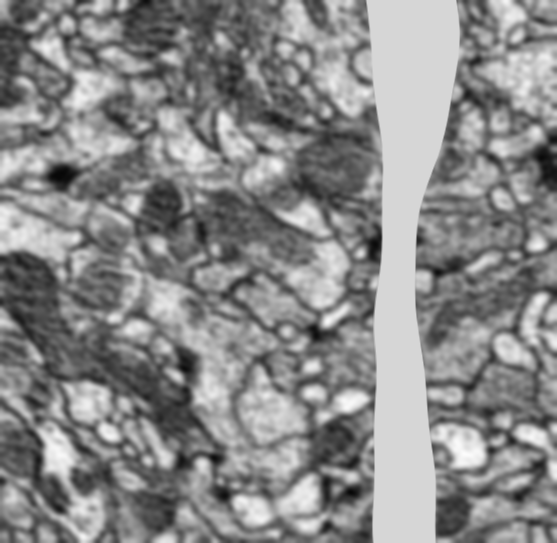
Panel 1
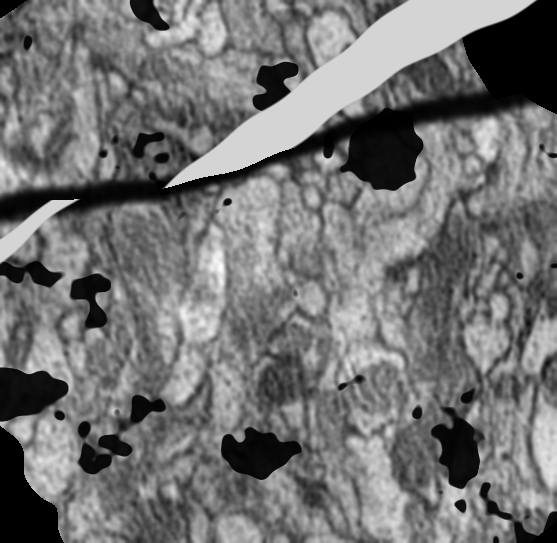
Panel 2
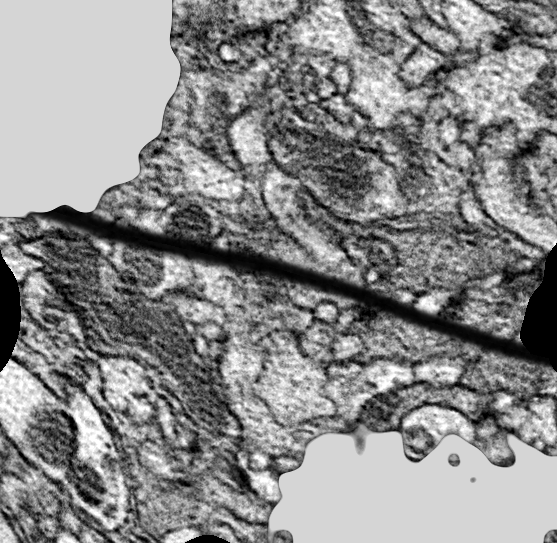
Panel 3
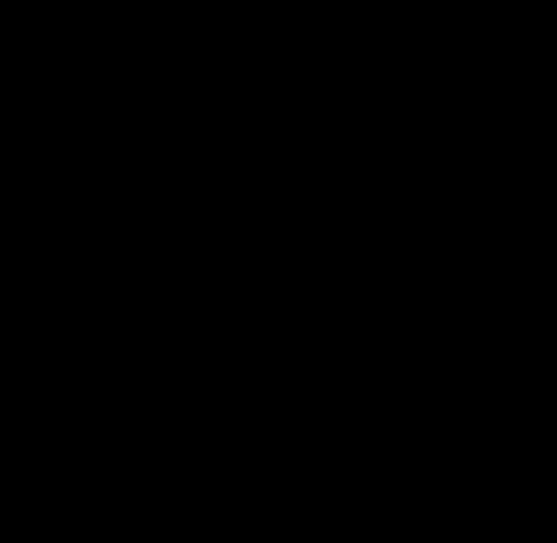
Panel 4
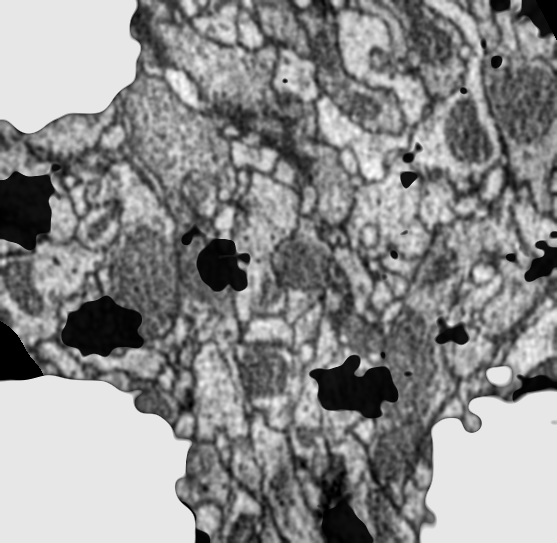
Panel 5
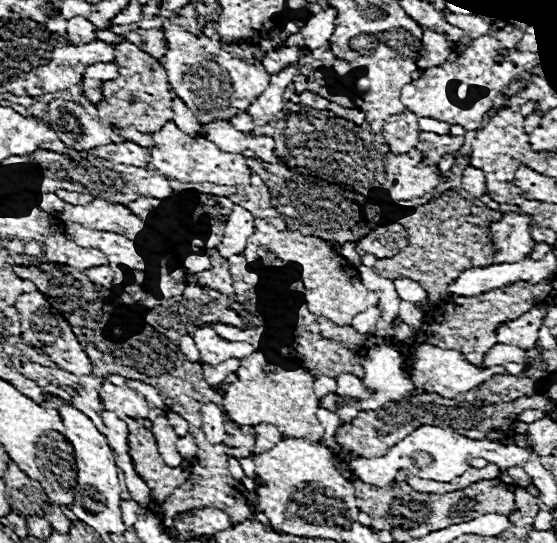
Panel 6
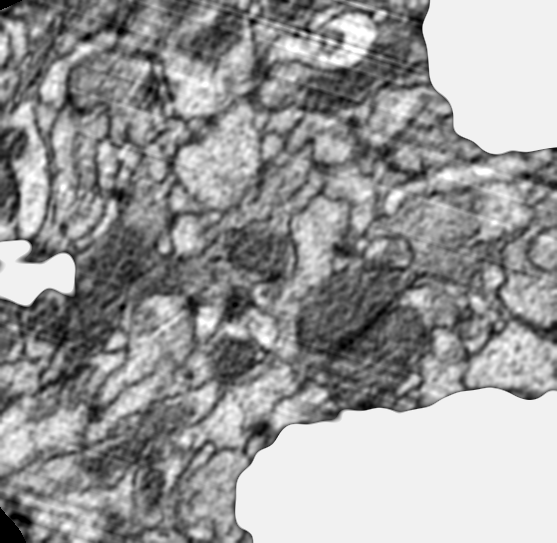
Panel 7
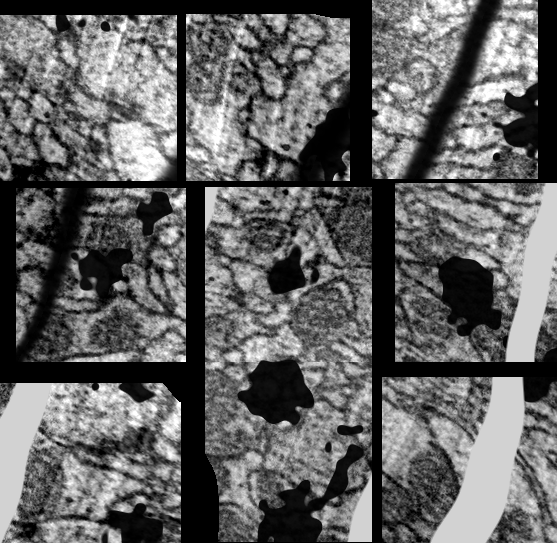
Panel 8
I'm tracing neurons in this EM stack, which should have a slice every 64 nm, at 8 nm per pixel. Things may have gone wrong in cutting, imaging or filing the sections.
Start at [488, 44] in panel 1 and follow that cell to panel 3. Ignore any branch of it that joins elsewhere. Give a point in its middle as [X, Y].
[439, 39]

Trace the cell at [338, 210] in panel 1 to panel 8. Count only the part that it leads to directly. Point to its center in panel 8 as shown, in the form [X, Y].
[417, 79]

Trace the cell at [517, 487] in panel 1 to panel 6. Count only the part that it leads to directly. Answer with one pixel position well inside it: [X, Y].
[544, 442]

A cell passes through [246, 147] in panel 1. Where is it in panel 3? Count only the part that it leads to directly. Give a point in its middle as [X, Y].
[247, 136]

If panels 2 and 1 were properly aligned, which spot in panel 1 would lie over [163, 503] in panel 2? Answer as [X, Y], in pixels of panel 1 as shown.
[163, 42]

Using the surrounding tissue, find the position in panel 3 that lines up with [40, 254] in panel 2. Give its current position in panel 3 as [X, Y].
[400, 80]

